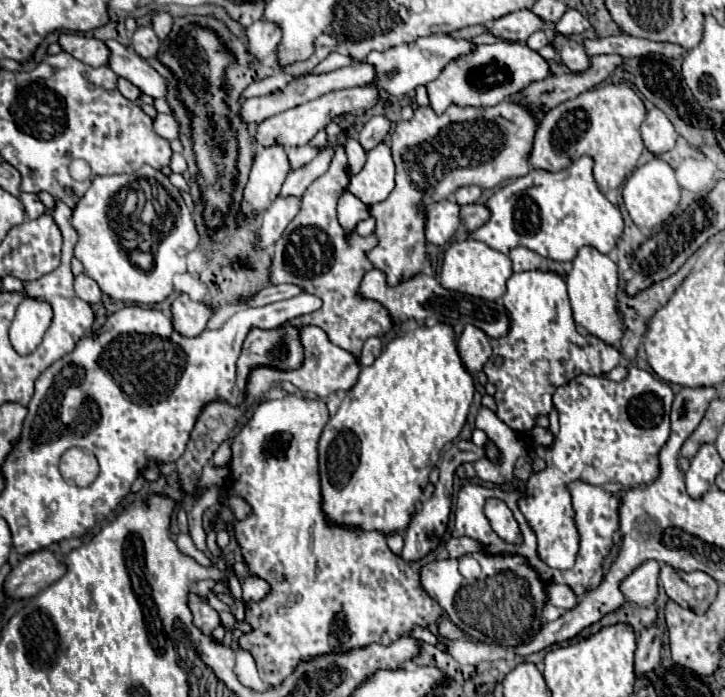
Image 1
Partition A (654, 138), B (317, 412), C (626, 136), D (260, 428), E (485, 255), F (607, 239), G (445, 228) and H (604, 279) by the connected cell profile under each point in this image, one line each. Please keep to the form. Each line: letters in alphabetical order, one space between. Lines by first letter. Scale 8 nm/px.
A
B D
C
E
F
G
H

